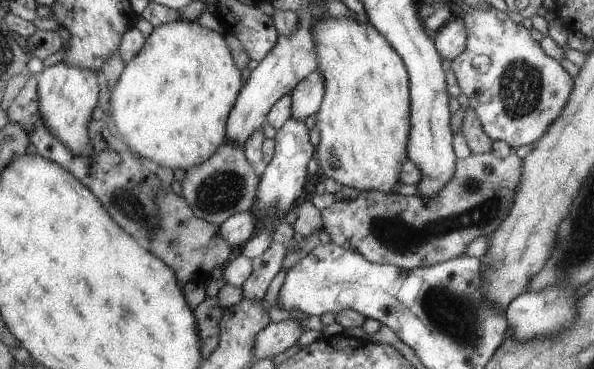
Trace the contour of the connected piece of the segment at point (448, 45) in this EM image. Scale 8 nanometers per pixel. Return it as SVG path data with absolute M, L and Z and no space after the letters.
M460 17L458 20L447 21L442 27L433 33L436 48L444 59L452 62L456 56L464 52L467 45L468 28L465 19Z

